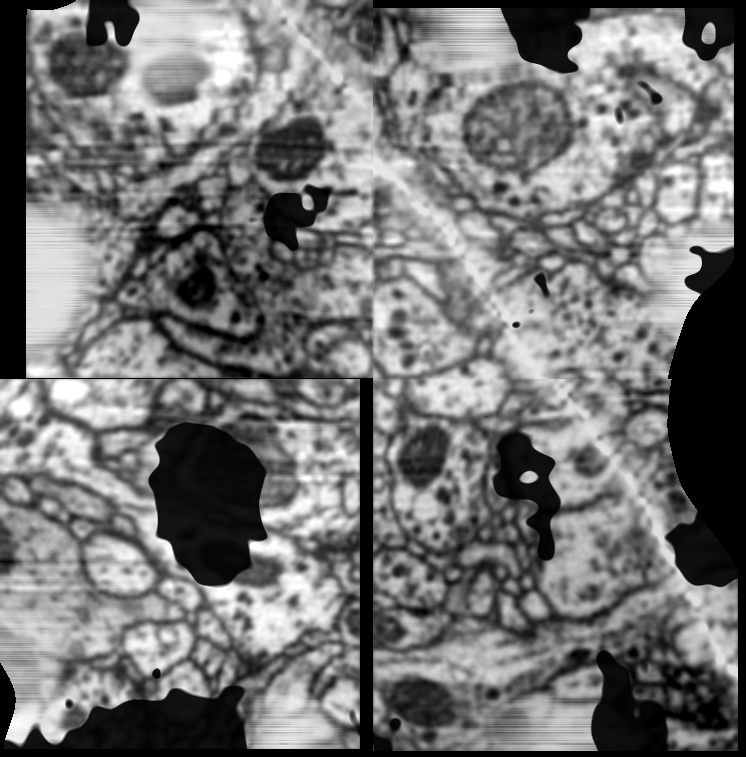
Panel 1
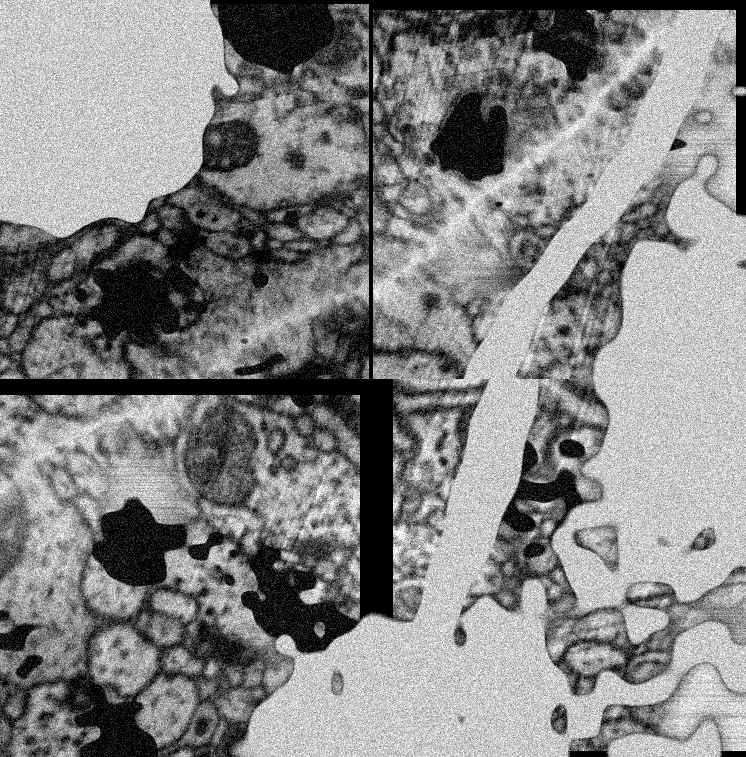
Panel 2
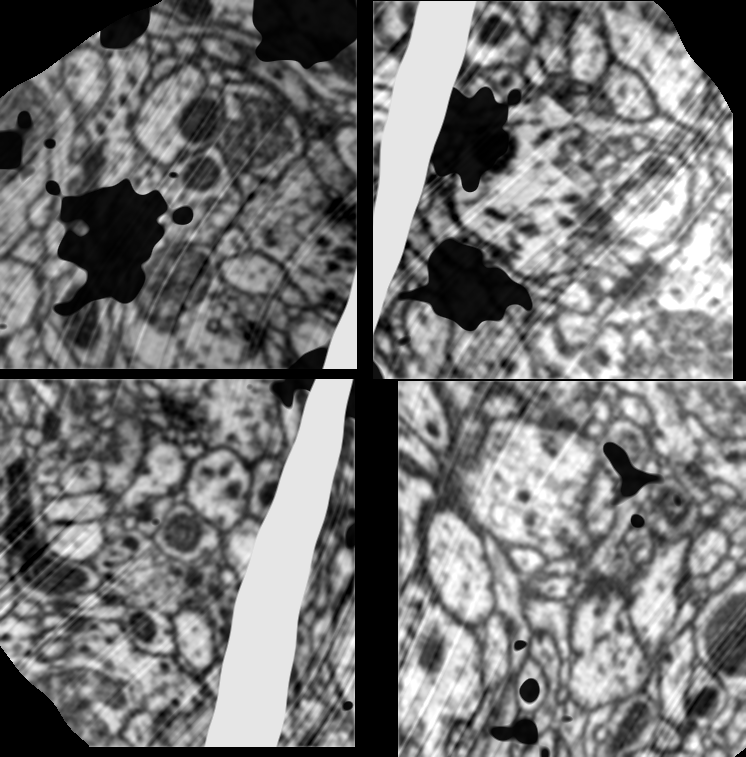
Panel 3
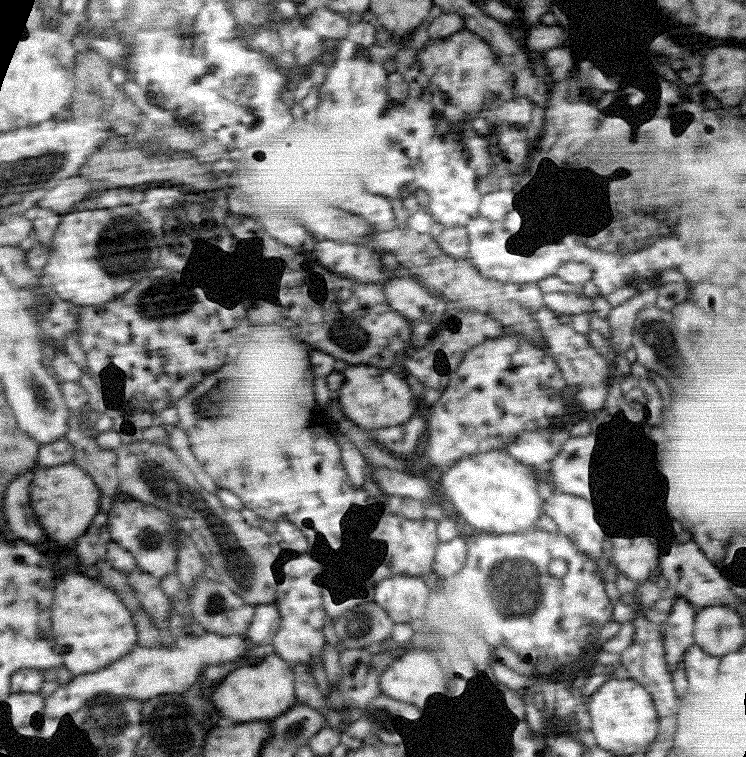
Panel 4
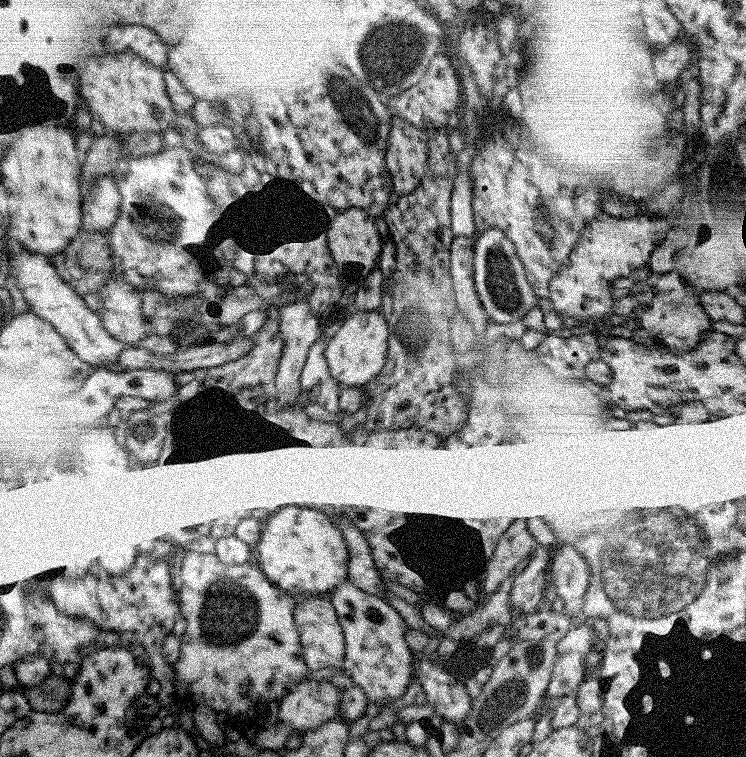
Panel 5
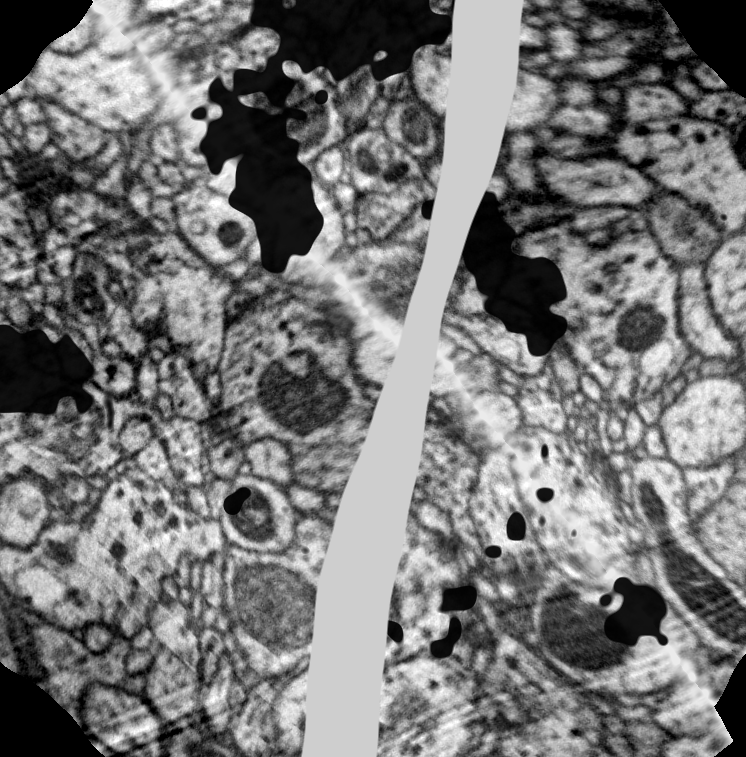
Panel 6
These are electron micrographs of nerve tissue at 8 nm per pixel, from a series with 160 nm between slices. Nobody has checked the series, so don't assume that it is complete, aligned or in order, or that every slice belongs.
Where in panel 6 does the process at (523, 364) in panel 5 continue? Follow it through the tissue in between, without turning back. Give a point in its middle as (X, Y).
(226, 458)

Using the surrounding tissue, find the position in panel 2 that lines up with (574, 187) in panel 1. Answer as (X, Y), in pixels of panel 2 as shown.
(577, 178)

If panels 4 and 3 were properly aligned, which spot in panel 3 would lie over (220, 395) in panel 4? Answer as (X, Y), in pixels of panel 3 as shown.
(177, 280)

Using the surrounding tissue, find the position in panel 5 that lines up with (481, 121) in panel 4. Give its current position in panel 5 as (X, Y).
(651, 358)

